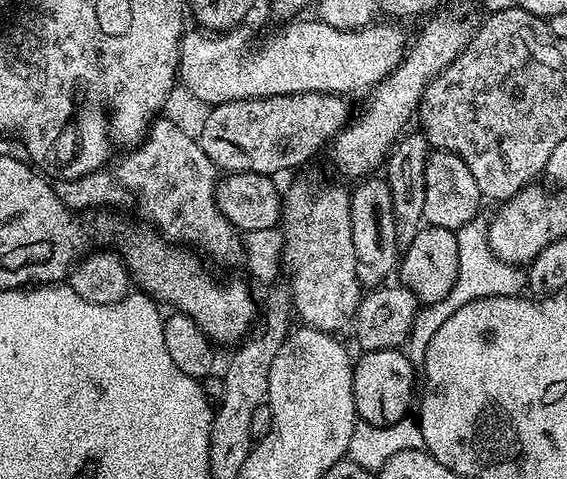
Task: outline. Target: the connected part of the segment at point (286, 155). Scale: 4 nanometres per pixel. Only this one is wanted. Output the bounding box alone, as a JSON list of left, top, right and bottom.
[198,91,350,176]

